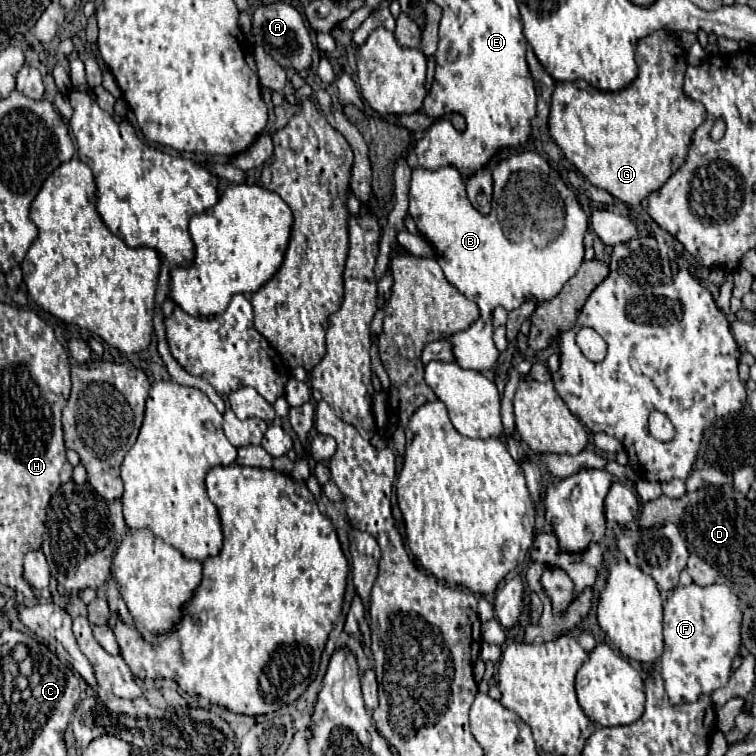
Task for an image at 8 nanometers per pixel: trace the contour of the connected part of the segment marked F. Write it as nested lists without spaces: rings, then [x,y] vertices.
[[[691,583],[687,587],[675,587],[671,597],[665,601],[663,609],[665,609],[665,621],[663,621],[665,651],[659,665],[665,691],[671,699],[671,705],[693,703],[701,695],[711,695],[715,689],[723,687],[727,679],[733,675],[733,661],[735,657],[739,657],[741,649],[741,599],[727,585],[713,583],[701,587],[697,583]]]

